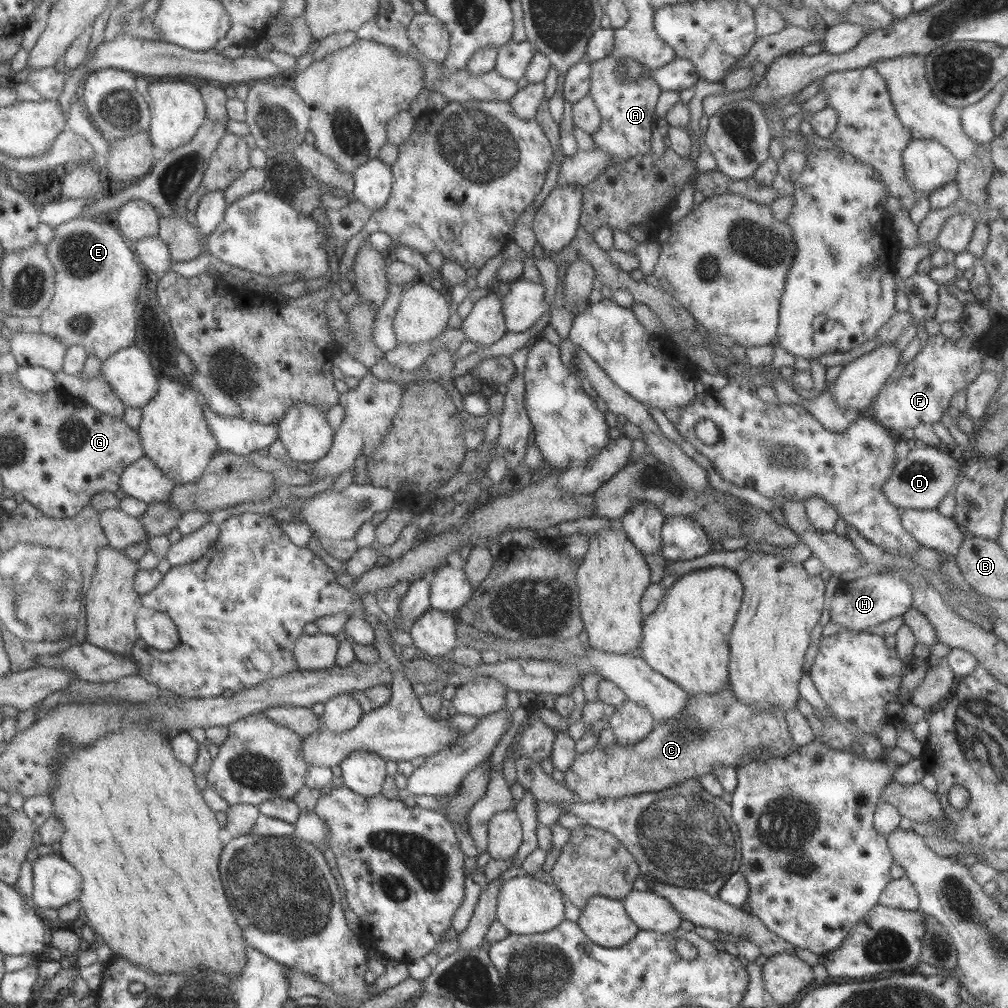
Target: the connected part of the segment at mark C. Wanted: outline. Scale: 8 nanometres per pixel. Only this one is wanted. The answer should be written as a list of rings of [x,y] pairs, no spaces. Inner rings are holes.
[[[731,686],[716,694],[690,694],[687,710],[678,718],[656,725],[654,730],[636,745],[608,747],[598,744],[590,751],[578,754],[568,772],[566,785],[582,802],[630,796],[643,792],[664,791],[683,780],[698,779],[711,773],[713,764],[728,763],[738,766],[744,755],[756,749],[785,756],[798,746],[790,735],[786,717],[778,707],[756,710],[742,704],[731,691]]]

